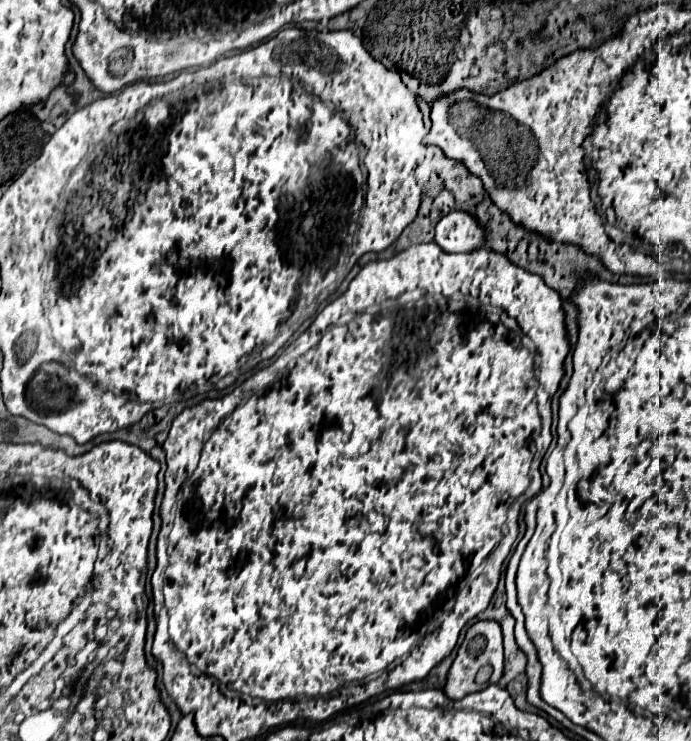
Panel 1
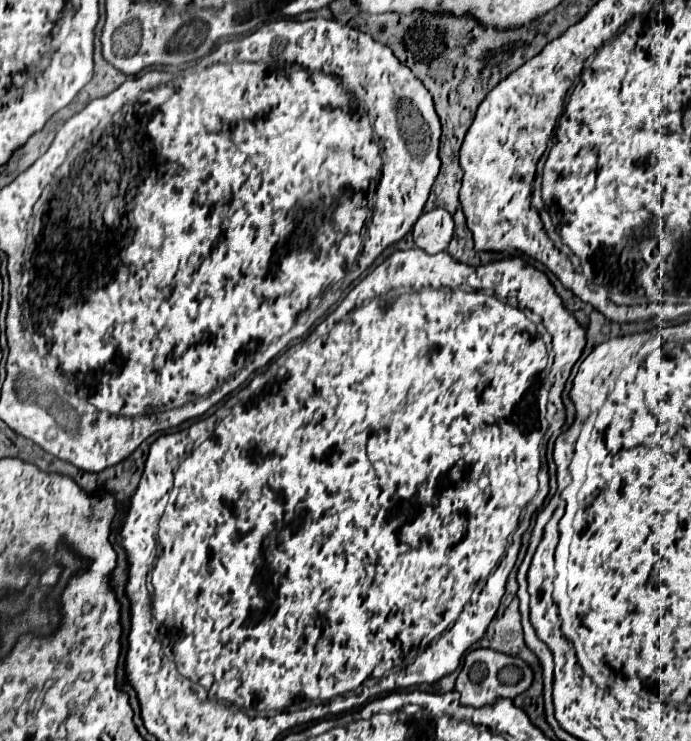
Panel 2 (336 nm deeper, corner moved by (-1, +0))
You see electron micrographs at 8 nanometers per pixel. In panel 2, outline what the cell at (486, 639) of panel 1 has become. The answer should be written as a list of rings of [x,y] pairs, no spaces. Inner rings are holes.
[[[478,648],[466,654],[464,666],[460,670],[460,676],[456,680],[456,690],[460,692],[460,704],[462,706],[474,706],[482,708],[486,704],[494,704],[496,698],[510,698],[514,700],[518,694],[526,692],[532,684],[532,668],[524,664],[520,658],[506,656],[502,652]]]

